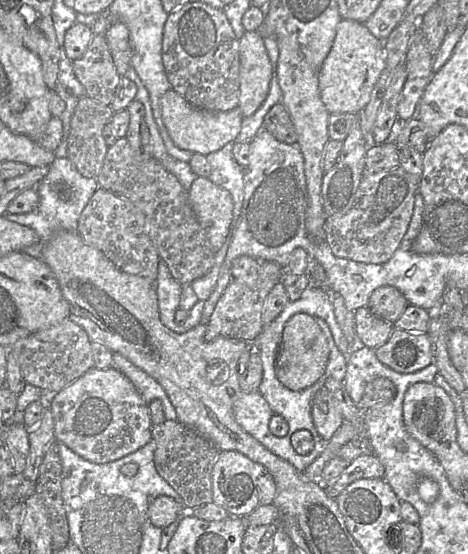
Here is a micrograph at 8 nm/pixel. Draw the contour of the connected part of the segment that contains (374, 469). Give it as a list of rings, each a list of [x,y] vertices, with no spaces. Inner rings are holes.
[[[364,453],[351,461],[342,474],[331,484],[324,486],[327,495],[336,499],[338,495],[351,483],[360,479],[383,479],[384,467],[372,453]]]

